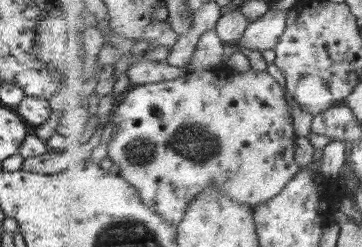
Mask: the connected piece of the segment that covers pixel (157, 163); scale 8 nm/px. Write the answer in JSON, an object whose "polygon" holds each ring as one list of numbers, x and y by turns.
{"polygon":[[209,70,194,71,184,77,163,81,160,83,147,83,146,85,135,85,127,89,127,95,123,101,112,110,114,123,112,135,114,139,106,144,107,164,118,169,118,173,126,177,132,186,137,186,138,194,142,196,144,203,158,210,167,222,178,226,184,219,189,203,195,200,200,193,206,193,206,189,220,189,222,193,228,194,235,200,249,203,252,207,266,203,269,199,282,193,290,181,301,171,300,165,296,163,296,131,294,131,294,119,292,119,292,107,286,99,286,90,272,77,268,71,250,70,237,72,236,75,216,75]]}

